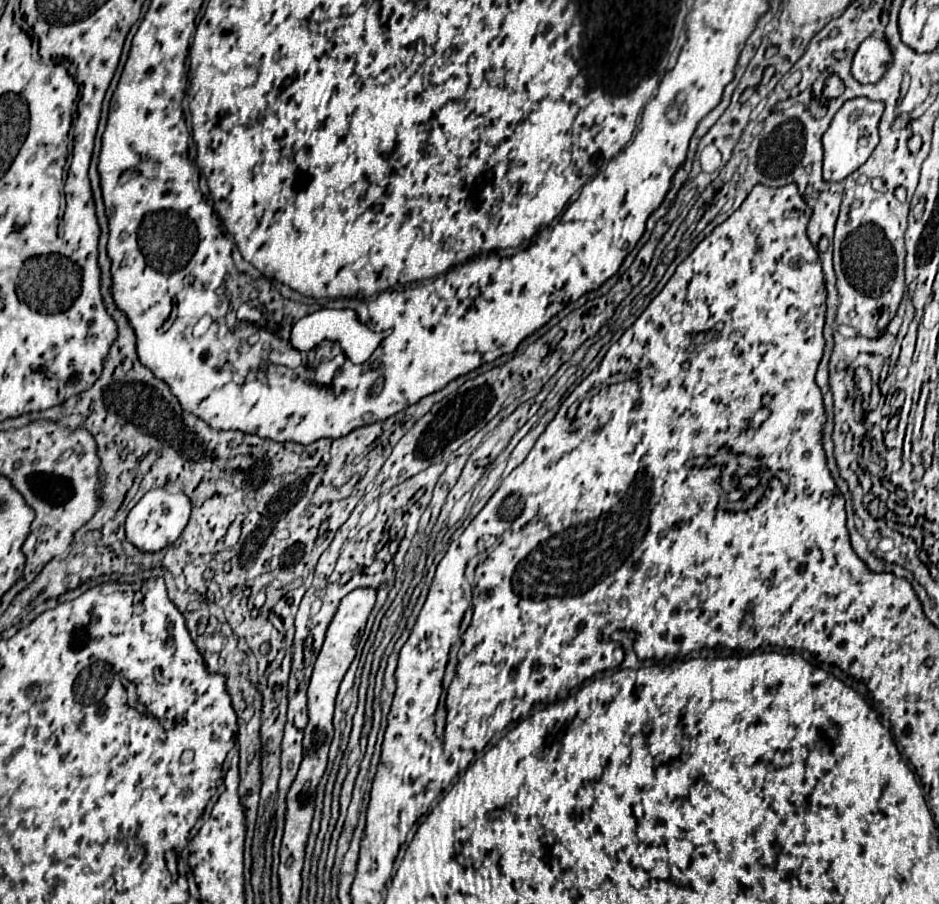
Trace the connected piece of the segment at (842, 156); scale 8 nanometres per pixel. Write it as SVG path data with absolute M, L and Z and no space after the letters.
M856 97L848 99L838 113L834 115L828 131L822 137L824 145L824 159L836 159L836 171L824 169L824 181L838 181L838 171L840 171L840 181L846 179L850 173L854 173L860 165L866 163L866 159L872 155L872 151L878 145L878 123L884 113L882 101L870 101L866 97Z

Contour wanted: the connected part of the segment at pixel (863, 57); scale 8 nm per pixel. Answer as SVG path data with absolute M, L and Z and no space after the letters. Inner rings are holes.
M868 37L860 43L854 63L852 63L852 75L858 83L878 83L888 67L892 65L894 55L884 37Z

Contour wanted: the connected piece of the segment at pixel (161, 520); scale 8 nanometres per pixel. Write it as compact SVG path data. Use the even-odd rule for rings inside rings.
M154 489L148 491L130 511L126 519L126 535L140 551L154 553L176 541L176 537L188 523L188 515L190 515L190 499L182 491L168 493L166 489Z

